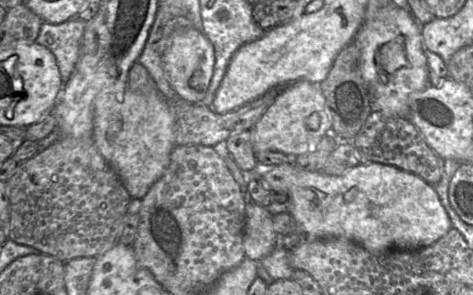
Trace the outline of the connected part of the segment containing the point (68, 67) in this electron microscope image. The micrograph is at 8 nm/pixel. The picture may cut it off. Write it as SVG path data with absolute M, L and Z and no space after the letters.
M72 18L60 24L43 22L36 39L55 56L63 86L72 76L80 56L86 22Z

